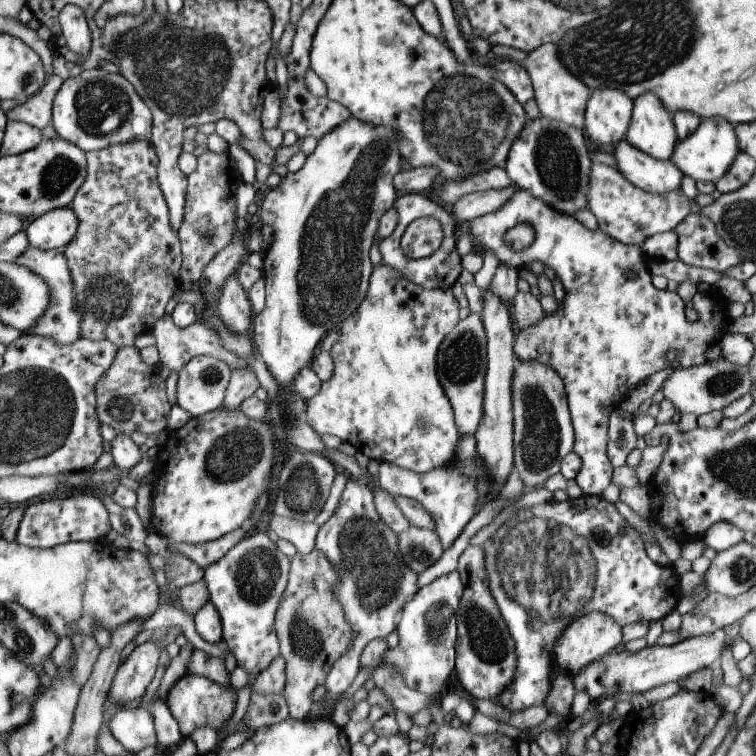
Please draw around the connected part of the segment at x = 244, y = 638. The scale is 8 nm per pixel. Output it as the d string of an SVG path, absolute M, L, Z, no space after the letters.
M257 533L236 544L221 560L204 570L209 602L221 619L223 642L234 655L237 666L257 676L281 655L275 630L275 615L287 583L291 560L266 533Z

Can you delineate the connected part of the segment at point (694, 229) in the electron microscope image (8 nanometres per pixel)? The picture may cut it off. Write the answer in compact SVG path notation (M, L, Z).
M691 213L686 216L676 229L674 229L678 236L677 256L684 264L692 267L701 267L702 269L709 269L718 273L723 273L732 266L743 261L740 254L718 235L717 227L712 223L710 218L702 216L700 213Z

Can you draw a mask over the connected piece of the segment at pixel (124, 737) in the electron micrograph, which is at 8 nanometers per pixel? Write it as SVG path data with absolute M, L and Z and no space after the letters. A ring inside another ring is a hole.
M149 708L119 710L112 716L109 728L128 753L136 755L148 746L157 745L155 723Z

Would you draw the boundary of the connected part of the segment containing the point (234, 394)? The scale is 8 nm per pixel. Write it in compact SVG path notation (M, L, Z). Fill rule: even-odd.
M250 368L235 371L231 374L223 404L219 408L225 412L241 409L241 403L252 397L259 387L259 381Z

